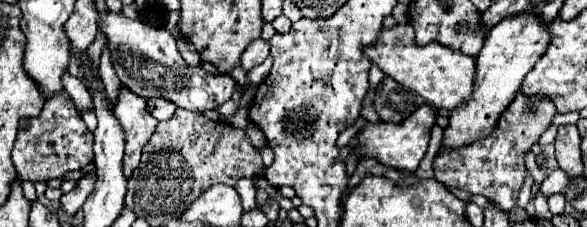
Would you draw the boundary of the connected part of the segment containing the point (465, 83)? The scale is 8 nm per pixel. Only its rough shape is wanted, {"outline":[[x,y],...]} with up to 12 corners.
{"outline":[[383,29],[365,57],[431,107],[473,91],[475,59]]}

